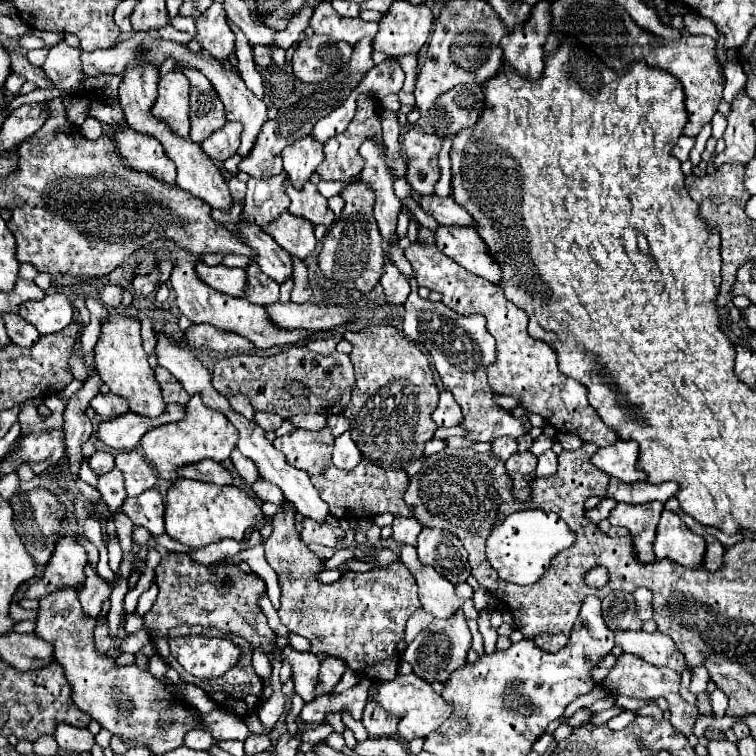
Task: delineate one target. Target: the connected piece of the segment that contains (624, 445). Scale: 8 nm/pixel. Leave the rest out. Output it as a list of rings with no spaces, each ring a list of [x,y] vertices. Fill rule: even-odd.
[[[618,440],[612,446],[600,448],[592,456],[592,464],[596,468],[628,484],[644,480],[644,474],[636,468],[636,462],[638,462],[638,446],[632,440],[630,442]]]

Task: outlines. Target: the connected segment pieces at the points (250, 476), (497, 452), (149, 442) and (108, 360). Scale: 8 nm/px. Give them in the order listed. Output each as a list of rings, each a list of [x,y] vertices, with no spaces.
[[[238,450],[232,452],[232,462],[234,462],[238,474],[240,474],[242,478],[246,478],[248,482],[256,482],[256,480],[260,478],[260,474],[256,474],[256,466],[254,466],[254,462],[252,462],[250,458],[244,458]]]
[[[496,438],[492,442],[492,456],[498,460],[508,460],[516,452],[516,440],[514,438]]]
[[[192,396],[190,402],[186,404],[186,410],[188,410],[188,418],[184,418],[184,422],[172,422],[172,424],[152,428],[140,440],[146,458],[154,462],[158,474],[166,480],[178,478],[176,468],[184,464],[196,464],[204,458],[224,462],[230,458],[230,452],[236,448],[236,440],[238,440],[236,428],[232,426],[232,422],[228,422],[224,414],[204,406],[200,396]]]
[[[112,314],[100,322],[100,338],[94,346],[94,368],[100,374],[100,380],[108,384],[112,394],[118,394],[128,400],[130,410],[144,414],[148,418],[160,416],[166,408],[160,388],[154,380],[154,370],[148,364],[148,356],[142,350],[140,340],[140,322],[132,316]]]

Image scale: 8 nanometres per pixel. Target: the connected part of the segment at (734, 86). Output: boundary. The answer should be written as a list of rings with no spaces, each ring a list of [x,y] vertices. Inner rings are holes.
[[[732,62],[732,64],[724,64],[724,76],[726,76],[726,84],[724,84],[724,100],[728,104],[732,104],[732,100],[736,98],[736,94],[744,92],[746,86],[746,74],[740,66],[740,62]]]

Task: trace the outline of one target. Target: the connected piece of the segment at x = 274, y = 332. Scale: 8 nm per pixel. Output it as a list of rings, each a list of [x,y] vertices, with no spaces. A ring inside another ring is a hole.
[[[184,256],[184,258],[178,258],[174,270],[172,270],[172,276],[170,276],[170,282],[172,282],[172,288],[176,292],[176,304],[180,308],[180,312],[192,320],[194,324],[212,324],[216,328],[222,328],[222,330],[232,330],[248,340],[254,342],[254,346],[258,348],[270,348],[270,346],[284,346],[284,344],[294,344],[294,342],[302,342],[310,336],[310,332],[306,330],[282,330],[282,328],[276,328],[272,326],[272,322],[268,320],[268,314],[262,306],[256,306],[256,304],[250,304],[248,300],[244,298],[232,298],[232,296],[226,296],[226,294],[220,294],[216,290],[212,290],[210,286],[206,286],[194,272],[194,264],[196,264],[198,258],[194,256]]]

